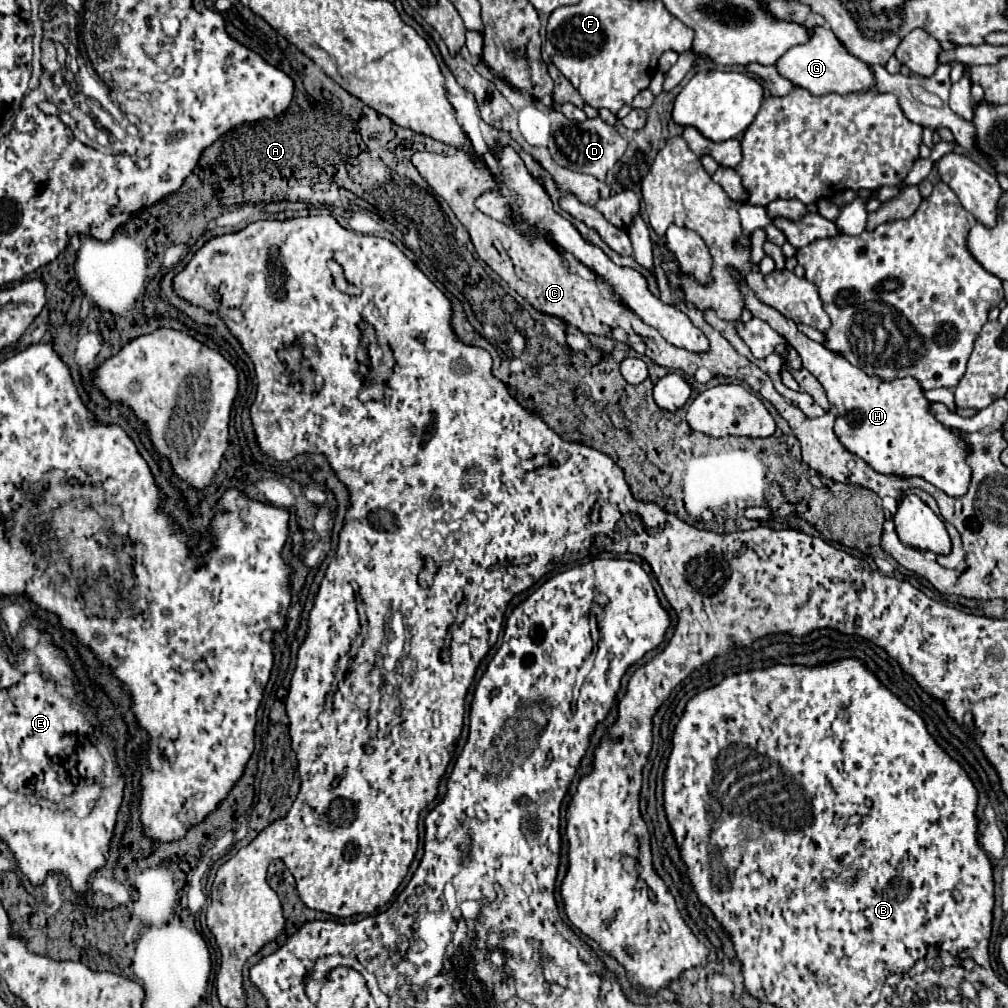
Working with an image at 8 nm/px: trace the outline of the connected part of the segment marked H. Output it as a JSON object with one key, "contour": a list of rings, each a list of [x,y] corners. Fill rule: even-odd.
{"contour":[[[731,270],[731,274],[739,280],[739,288],[745,296],[745,308],[749,308],[755,318],[761,318],[771,328],[775,328],[775,332],[779,332],[799,352],[803,368],[807,368],[825,388],[827,400],[839,414],[835,420],[835,434],[849,452],[865,460],[875,472],[893,474],[905,480],[919,476],[943,490],[947,496],[955,498],[967,494],[971,482],[967,444],[963,438],[959,438],[957,432],[945,428],[929,412],[931,402],[925,398],[923,388],[915,378],[885,382],[877,376],[867,376],[861,368],[849,364],[843,356],[801,334],[791,318],[785,318],[775,308],[759,302],[737,270]]]}

